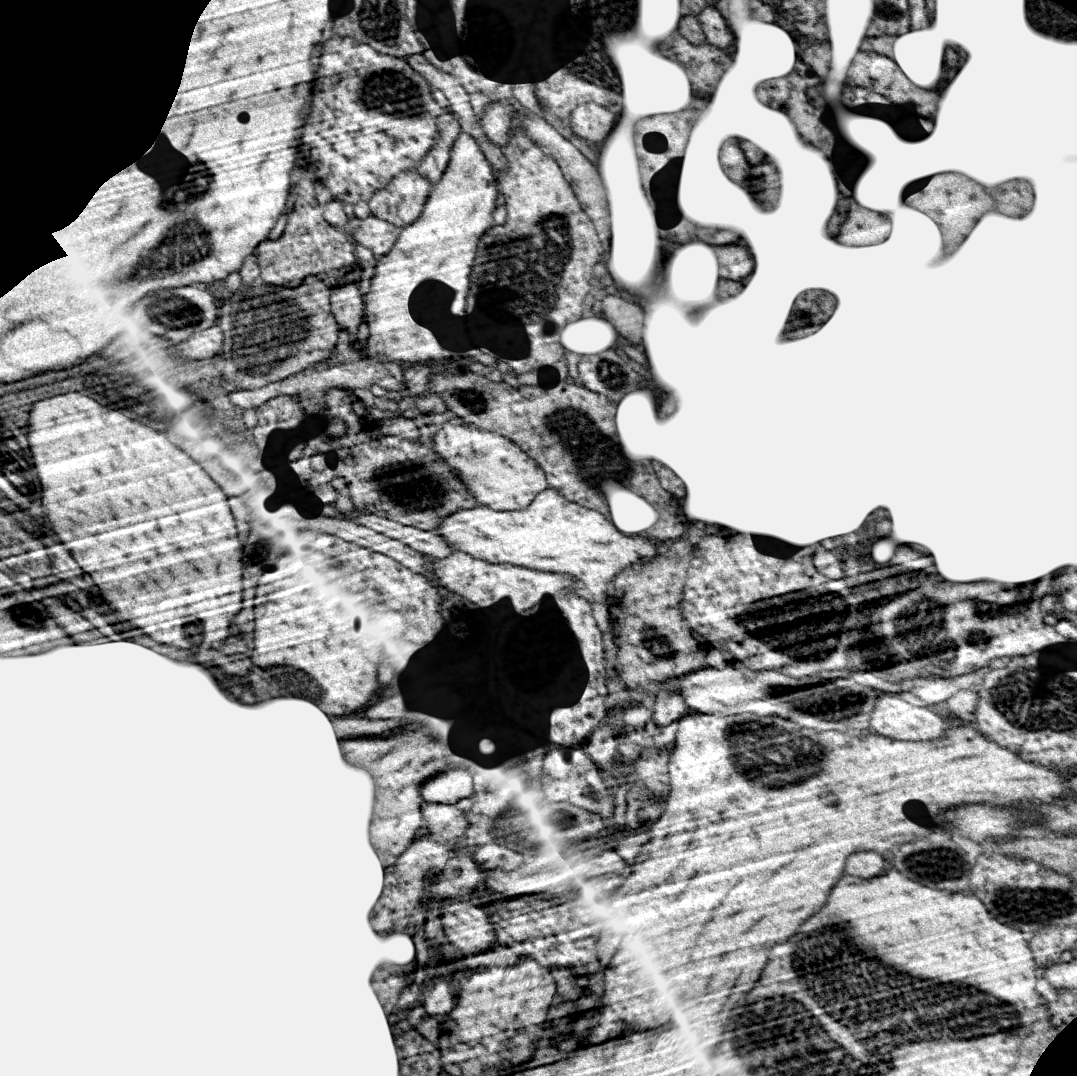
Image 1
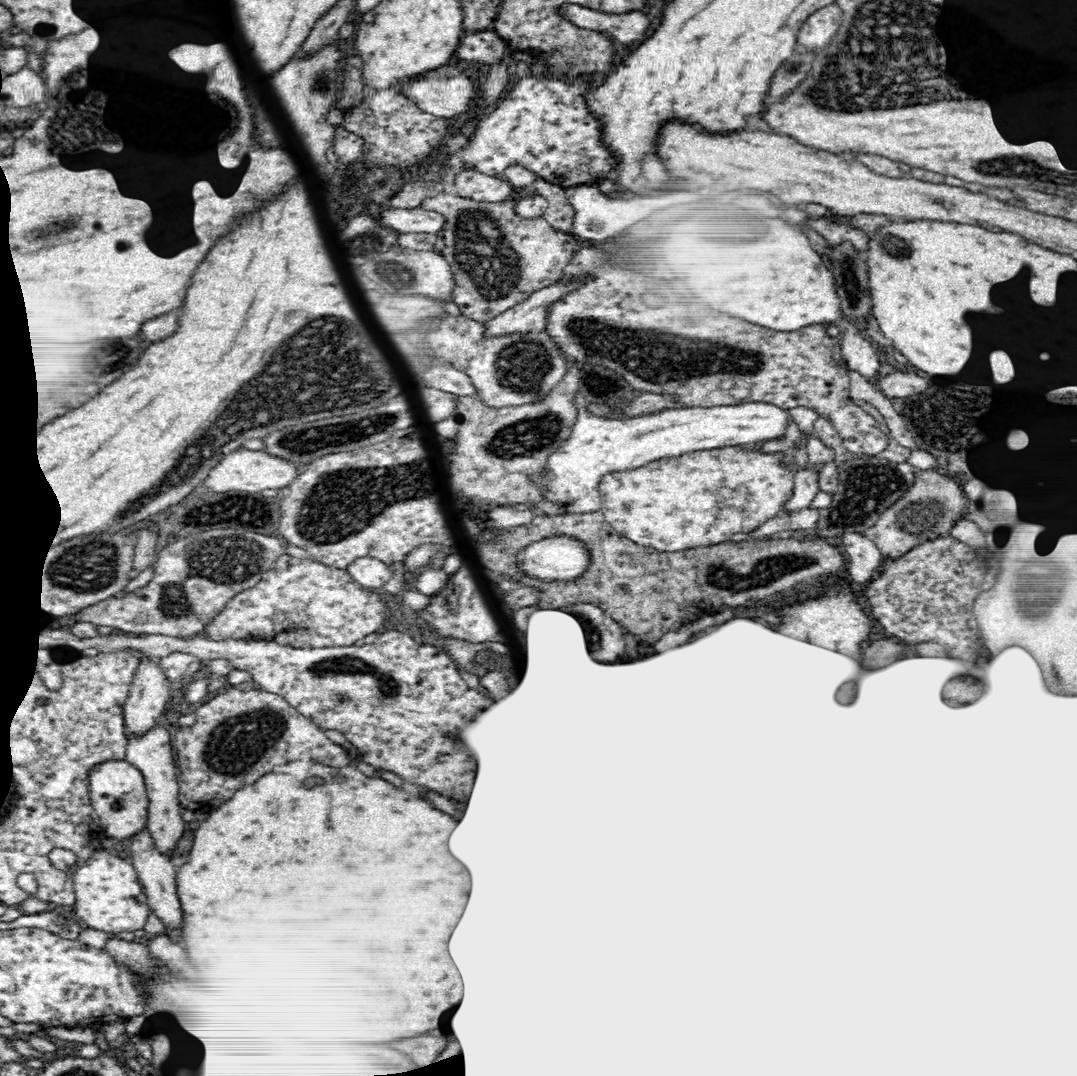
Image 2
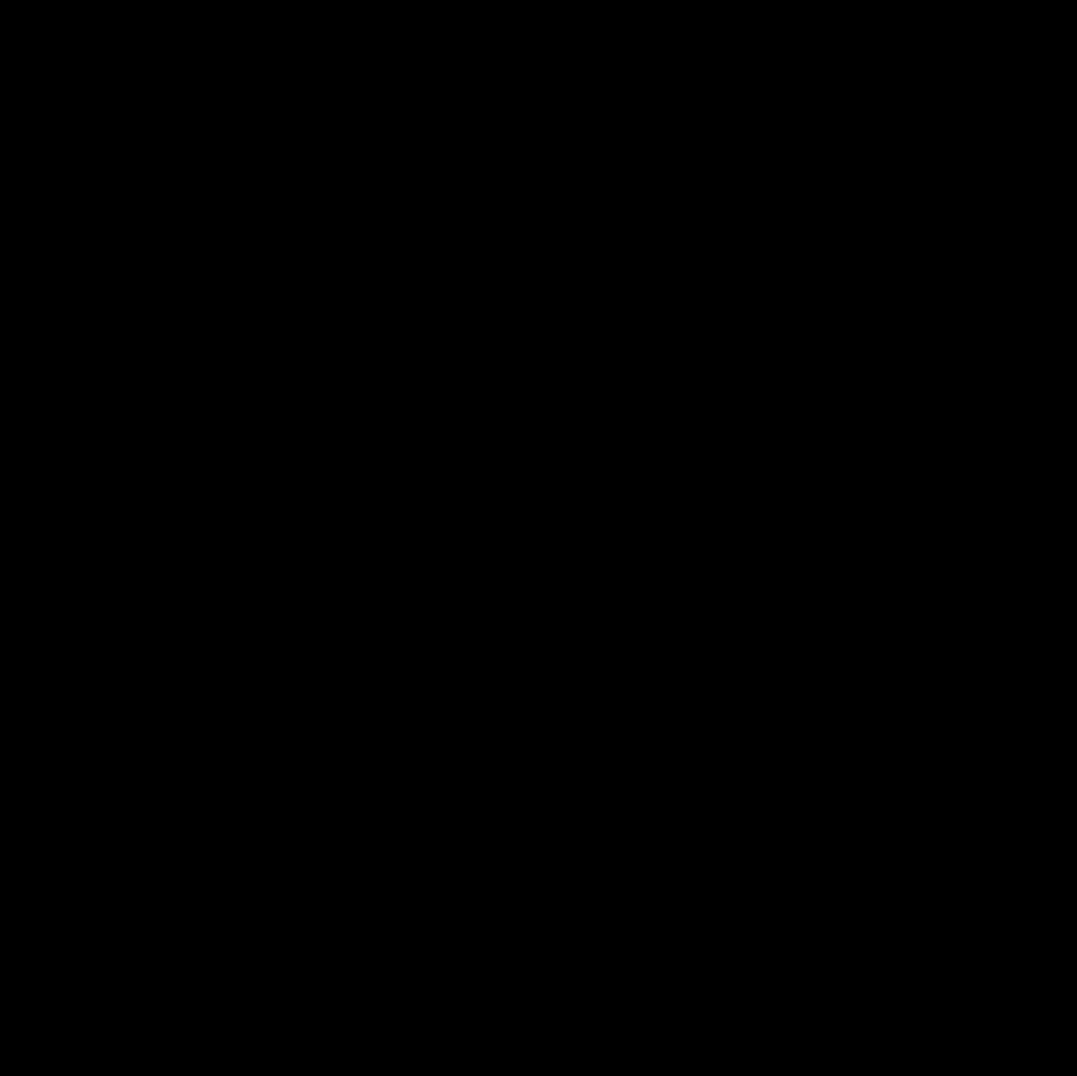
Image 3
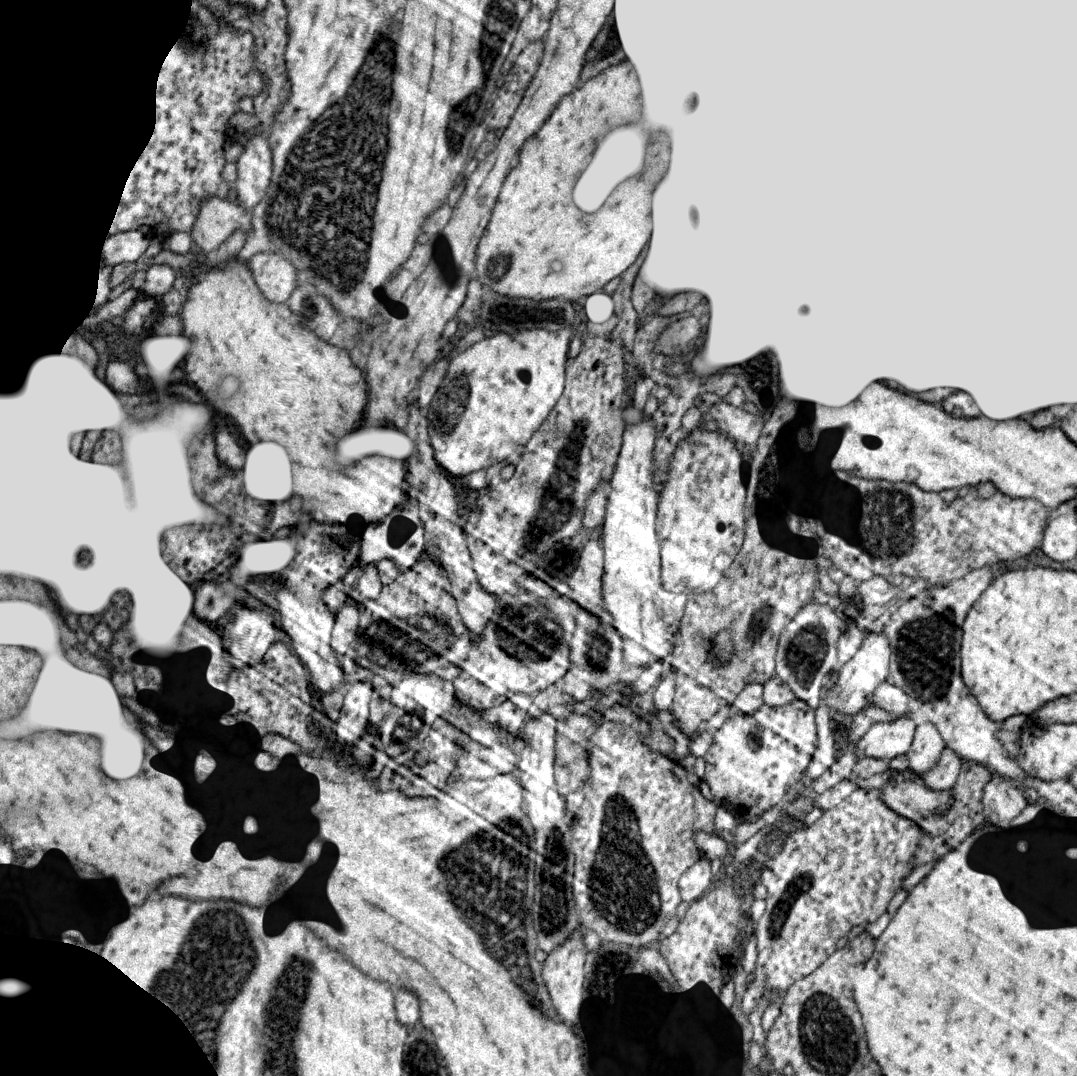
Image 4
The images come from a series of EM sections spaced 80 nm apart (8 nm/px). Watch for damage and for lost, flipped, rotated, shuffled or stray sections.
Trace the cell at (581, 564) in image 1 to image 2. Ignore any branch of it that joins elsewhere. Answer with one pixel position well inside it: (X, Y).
(598, 445)

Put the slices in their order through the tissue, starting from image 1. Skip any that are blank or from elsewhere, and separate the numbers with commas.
1, 4, 2

